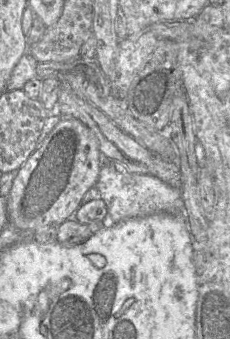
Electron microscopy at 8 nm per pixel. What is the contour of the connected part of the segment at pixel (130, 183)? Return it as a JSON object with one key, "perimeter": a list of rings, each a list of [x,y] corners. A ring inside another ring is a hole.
{"perimeter":[[[109,160],[106,161],[103,161],[96,185],[86,192],[81,201],[82,205],[94,199],[101,198],[104,200],[108,209],[106,218],[102,220],[105,227],[127,219],[145,217],[158,212],[177,214],[184,217],[185,205],[180,188],[172,187],[149,174],[122,174],[115,169]]]}

